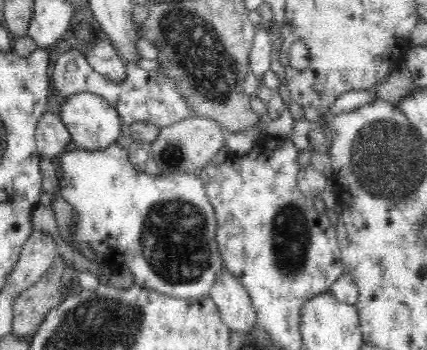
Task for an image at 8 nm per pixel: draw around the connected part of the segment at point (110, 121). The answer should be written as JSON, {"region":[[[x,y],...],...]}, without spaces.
{"region":[[[79,93],[62,100],[60,118],[77,148],[88,151],[100,151],[116,143],[126,132],[126,126],[113,108],[102,96],[93,93]]]}

